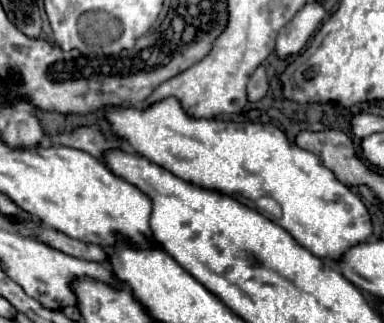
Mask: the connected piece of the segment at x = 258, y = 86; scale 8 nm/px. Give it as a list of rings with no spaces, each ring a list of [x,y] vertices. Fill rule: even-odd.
[[[257,67],[257,75],[253,75],[253,81],[251,81],[251,103],[253,101],[259,101],[265,97],[269,89],[269,83],[267,83],[267,75],[265,75],[265,69],[263,67]]]

